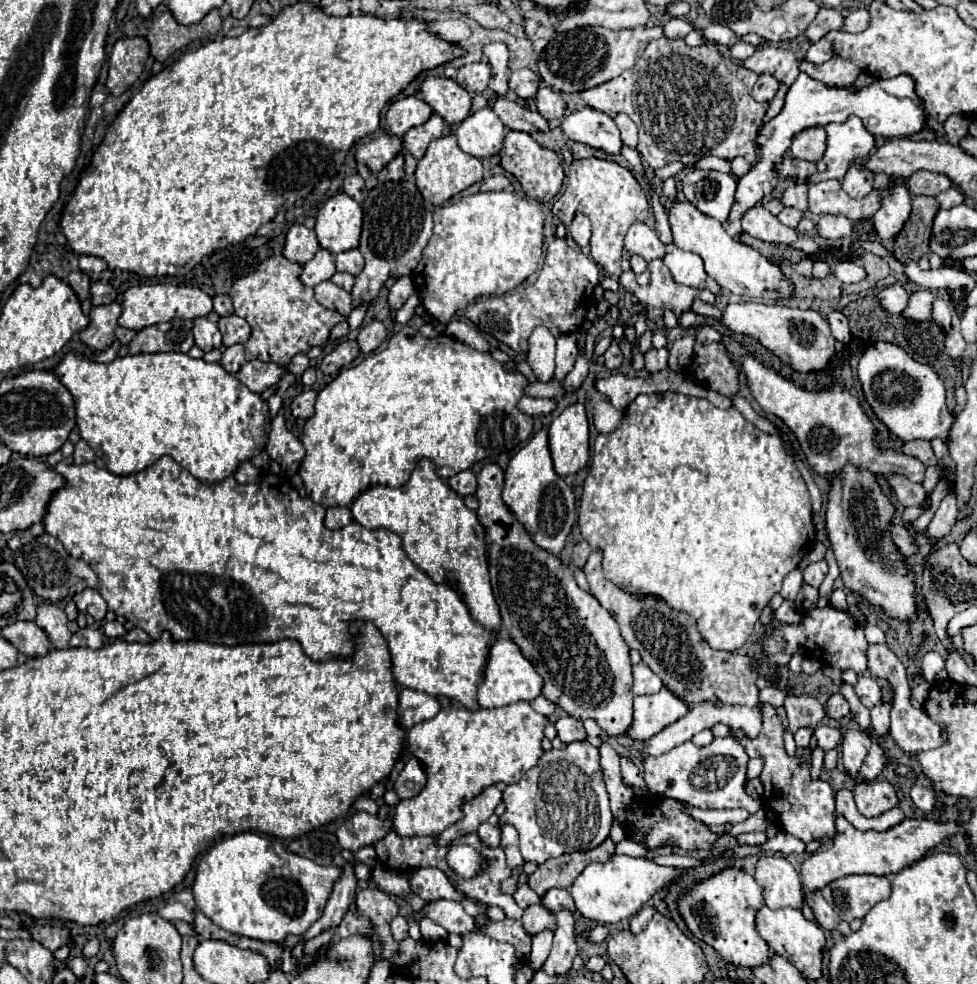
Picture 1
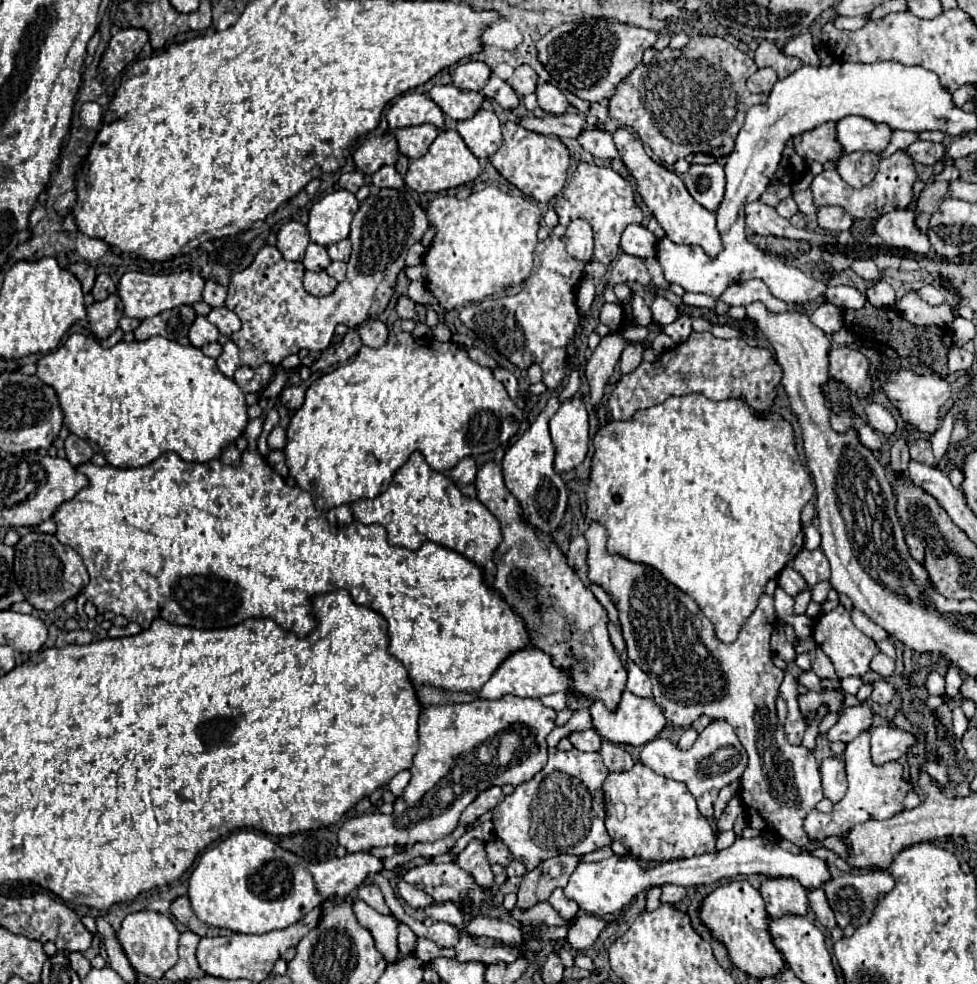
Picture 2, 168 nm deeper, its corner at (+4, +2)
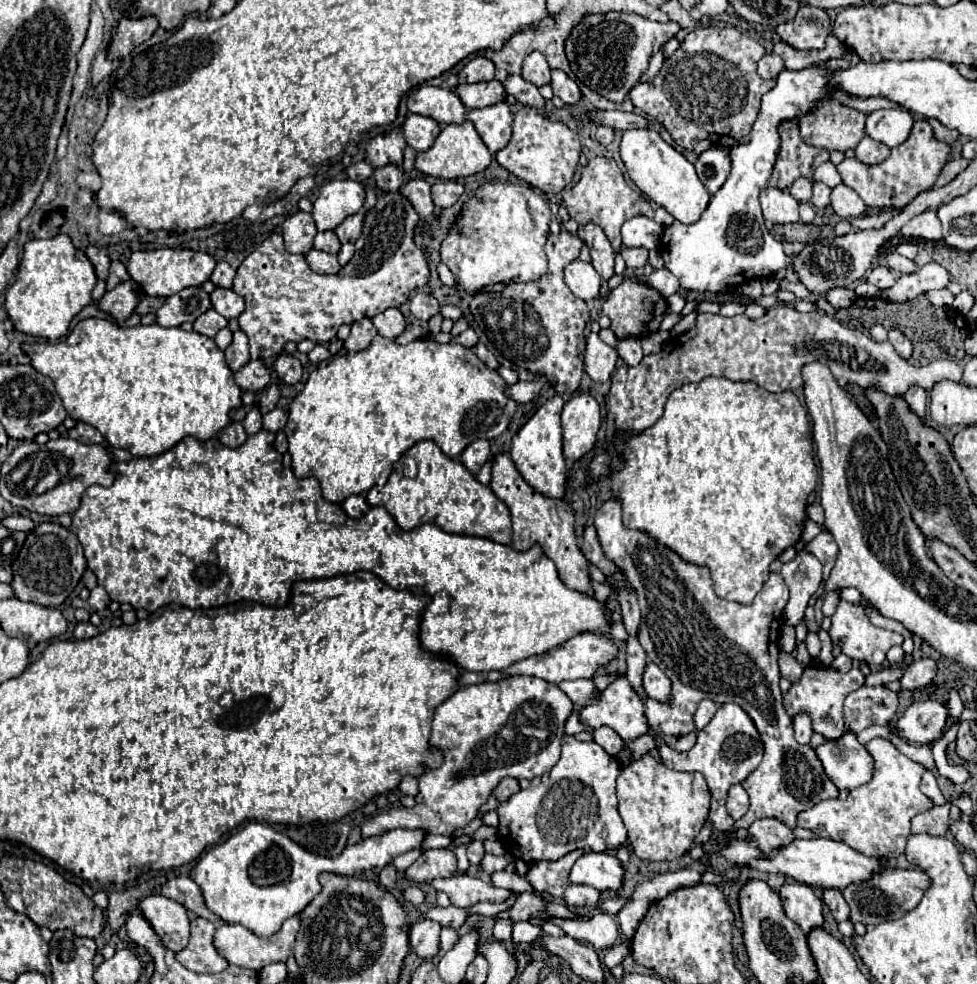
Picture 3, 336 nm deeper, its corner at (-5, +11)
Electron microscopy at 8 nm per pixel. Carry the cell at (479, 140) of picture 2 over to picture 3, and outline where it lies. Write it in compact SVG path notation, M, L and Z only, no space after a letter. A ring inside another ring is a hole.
M506 102L486 106L486 108L478 108L478 110L470 110L468 120L472 120L480 138L484 140L484 144L488 146L488 150L492 154L502 150L510 142L512 112L510 112Z

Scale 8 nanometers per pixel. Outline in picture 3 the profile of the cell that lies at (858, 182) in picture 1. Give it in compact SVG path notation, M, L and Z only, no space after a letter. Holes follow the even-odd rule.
M864 136L856 146L856 158L864 160L864 164L880 164L888 156L890 156L890 148L886 144L872 140L870 136Z

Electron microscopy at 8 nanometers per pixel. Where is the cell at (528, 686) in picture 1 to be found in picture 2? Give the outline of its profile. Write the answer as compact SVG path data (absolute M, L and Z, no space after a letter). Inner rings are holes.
M525 647L519 651L513 651L501 665L499 669L493 673L493 677L485 683L485 687L481 687L481 691L477 693L479 699L487 699L487 701L497 701L505 695L517 695L517 697L543 697L543 695L551 695L557 691L565 691L569 685L569 675L563 669L555 669L551 665L551 659L541 653L539 649L533 647Z

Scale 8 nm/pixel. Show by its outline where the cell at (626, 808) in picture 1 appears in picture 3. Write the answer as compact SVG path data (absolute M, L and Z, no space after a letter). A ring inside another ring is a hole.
M644 754L622 770L616 792L632 852L644 860L670 862L680 858L690 850L692 840L708 818L710 792L704 776L698 772L670 770L650 754Z

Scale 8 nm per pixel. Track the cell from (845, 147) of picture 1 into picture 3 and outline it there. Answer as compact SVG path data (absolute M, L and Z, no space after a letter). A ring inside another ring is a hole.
M904 108L876 110L866 120L866 134L894 148L908 140L912 126L914 126L914 114Z

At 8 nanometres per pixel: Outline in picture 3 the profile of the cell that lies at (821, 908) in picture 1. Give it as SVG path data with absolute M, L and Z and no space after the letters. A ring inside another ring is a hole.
M834 888L824 890L822 900L830 908L830 912L832 912L832 916L834 916L836 922L842 922L842 920L848 920L850 918L850 906L844 900L844 896L842 896L840 890L834 890Z

